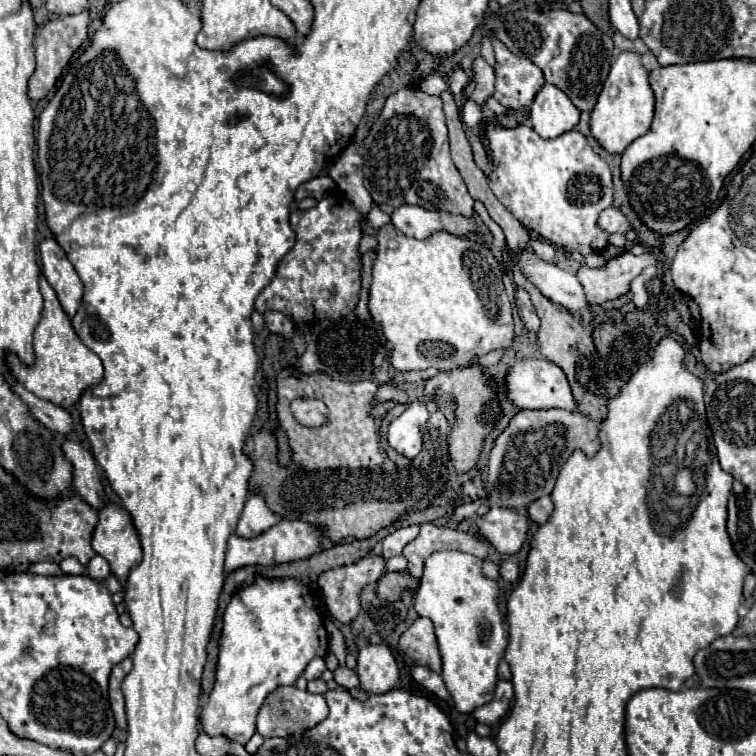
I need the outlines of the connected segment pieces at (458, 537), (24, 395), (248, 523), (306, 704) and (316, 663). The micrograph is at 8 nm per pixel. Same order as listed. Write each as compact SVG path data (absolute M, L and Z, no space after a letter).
M423 523L420 525L419 536L403 548L403 554L409 562L409 574L419 580L423 574L425 558L429 558L433 552L439 550L461 550L477 558L485 558L489 546L477 536L471 536L467 532L449 526Z
M9 376L9 384L11 388L15 390L15 394L25 402L25 406L29 408L31 416L35 420L39 420L43 426L47 426L49 430L53 432L69 432L71 430L71 416L61 408L61 406L55 406L47 400L41 400L37 398L33 392L25 390L15 378Z
M251 494L245 502L235 534L241 538L255 538L257 534L263 534L265 530L269 530L269 526L275 526L277 522L279 518L267 508L263 496Z
M281 686L275 692L267 696L263 702L259 716L257 716L257 732L263 738L273 738L273 736L291 736L305 732L319 724L327 716L327 704L321 694L311 694L307 690L299 690L295 686Z
M315 658L315 660L309 662L309 666L305 668L303 676L305 676L307 680L317 680L317 678L321 678L323 672L325 672L325 662L323 662L323 658Z

